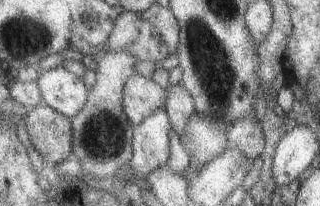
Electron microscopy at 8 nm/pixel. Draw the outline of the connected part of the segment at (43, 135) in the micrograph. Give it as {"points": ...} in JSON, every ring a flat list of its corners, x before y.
{"points":[[40,103,27,111,26,130,30,142,46,164,58,164,73,156,73,119]]}

